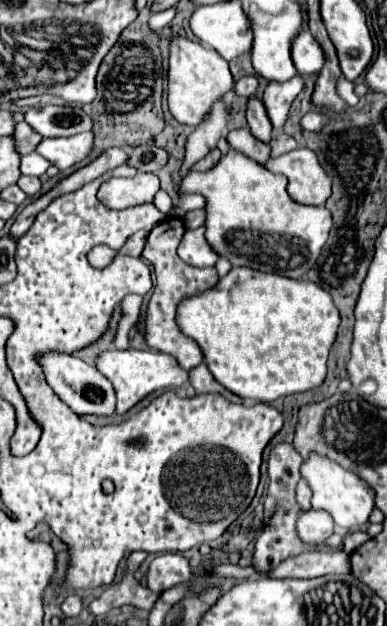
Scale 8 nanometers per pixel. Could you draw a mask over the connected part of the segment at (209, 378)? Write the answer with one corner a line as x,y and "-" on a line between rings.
201,363
201,365
197,365
197,367
193,367
193,369
189,371
189,383
195,387
197,393
221,393
221,395
225,395
229,401
237,401
237,399
239,399
237,403
243,401
241,397
233,395
233,393
227,391
223,385
219,385
219,383
213,379
213,375
209,373
209,369
207,369
205,363

